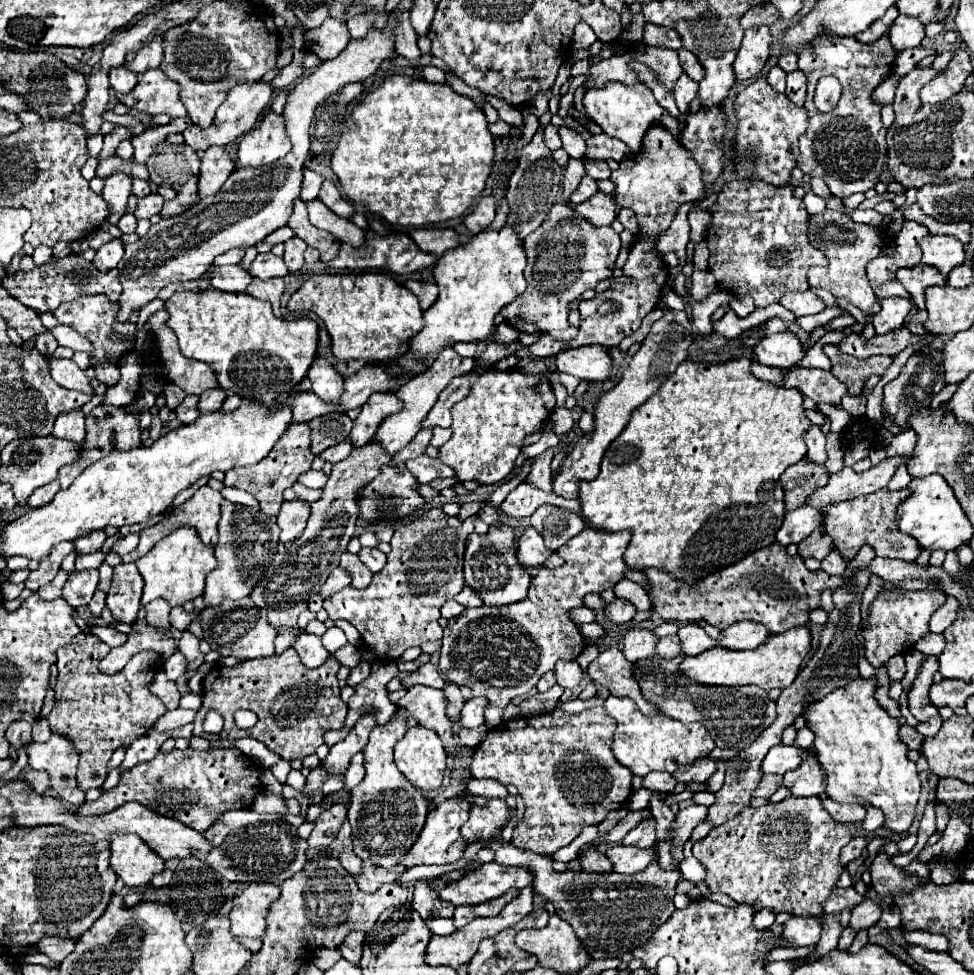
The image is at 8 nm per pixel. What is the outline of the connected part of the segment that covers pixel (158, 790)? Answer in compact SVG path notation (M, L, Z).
M238 748L222 750L172 750L170 754L158 752L154 760L142 762L132 770L122 772L118 786L104 792L98 800L80 806L82 816L100 816L120 808L126 802L138 802L152 812L176 818L198 832L206 832L228 810L250 808L262 788L262 766L242 754Z

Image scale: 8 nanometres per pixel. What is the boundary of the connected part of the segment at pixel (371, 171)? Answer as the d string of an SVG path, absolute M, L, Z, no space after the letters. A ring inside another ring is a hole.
M388 76L374 92L368 92L364 96L364 100L352 110L346 130L342 132L338 146L332 154L332 170L338 176L344 194L352 202L356 202L360 206L368 206L370 212L382 216L388 224L392 224L392 226L426 226L426 224L438 224L438 222L446 222L450 218L458 218L474 204L474 200L482 194L482 190L486 186L486 178L490 176L492 158L494 158L494 138L488 130L486 116L484 116L482 108L476 106L470 98L456 94L448 84L430 84L426 80L416 80L412 76Z

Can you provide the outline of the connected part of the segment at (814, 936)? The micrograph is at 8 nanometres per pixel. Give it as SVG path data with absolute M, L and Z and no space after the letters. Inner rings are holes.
M792 916L784 924L784 938L796 946L814 946L822 930L822 920L818 918L796 918Z

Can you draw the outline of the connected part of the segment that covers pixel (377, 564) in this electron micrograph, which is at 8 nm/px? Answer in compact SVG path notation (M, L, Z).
M362 548L360 552L360 560L372 570L372 572L382 572L384 564L386 564L386 554L382 554L376 548Z

